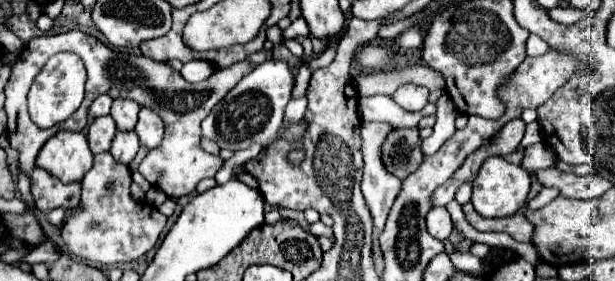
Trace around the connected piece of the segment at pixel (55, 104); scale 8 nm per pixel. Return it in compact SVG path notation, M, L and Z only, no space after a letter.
M58 53L48 59L40 75L34 79L32 89L28 93L28 111L32 121L38 127L52 127L68 119L82 103L85 96L87 73L81 59L74 53Z

